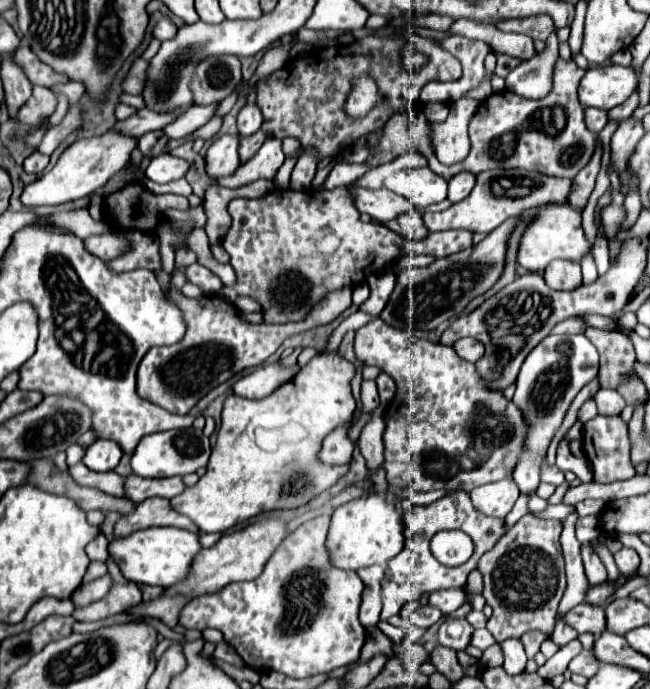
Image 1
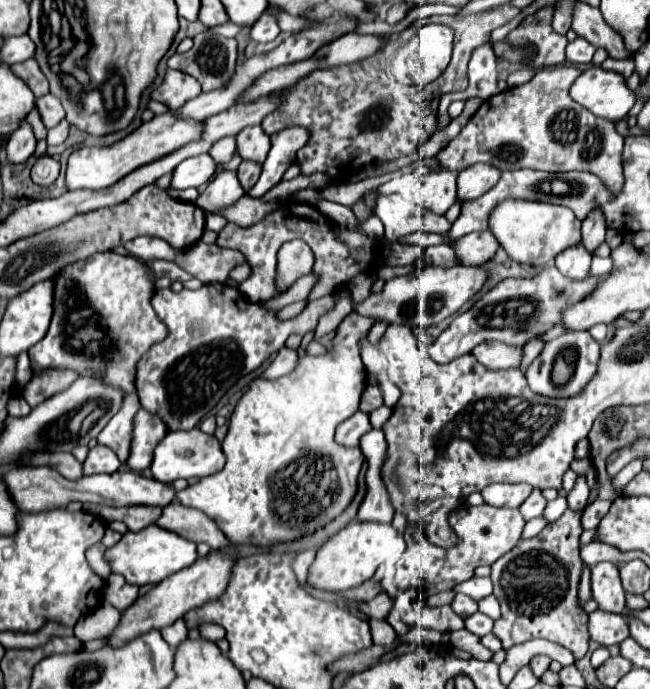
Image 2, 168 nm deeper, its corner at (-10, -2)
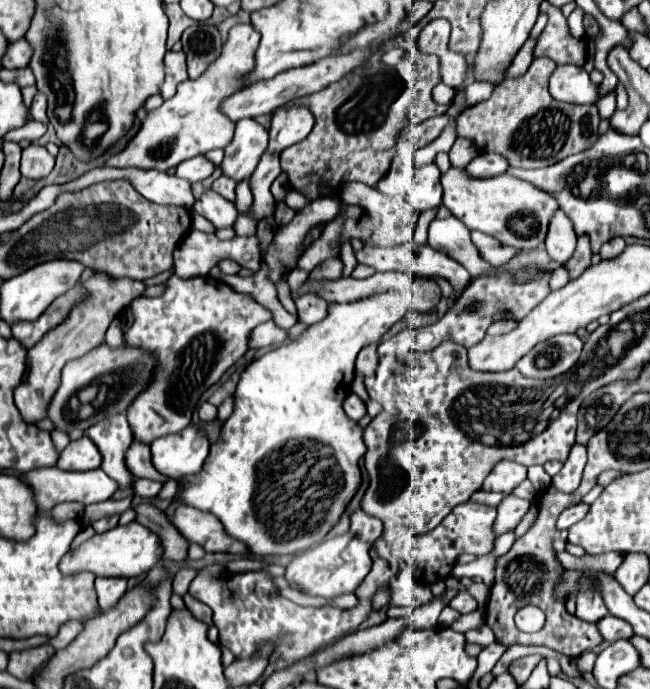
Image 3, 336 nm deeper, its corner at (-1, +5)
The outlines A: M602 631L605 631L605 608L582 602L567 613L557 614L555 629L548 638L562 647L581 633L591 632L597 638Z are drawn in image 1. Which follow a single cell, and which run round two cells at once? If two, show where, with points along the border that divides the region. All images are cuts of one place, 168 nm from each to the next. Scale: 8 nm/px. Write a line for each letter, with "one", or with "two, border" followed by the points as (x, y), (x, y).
A: two, border (556, 620), (560, 619), (578, 634)

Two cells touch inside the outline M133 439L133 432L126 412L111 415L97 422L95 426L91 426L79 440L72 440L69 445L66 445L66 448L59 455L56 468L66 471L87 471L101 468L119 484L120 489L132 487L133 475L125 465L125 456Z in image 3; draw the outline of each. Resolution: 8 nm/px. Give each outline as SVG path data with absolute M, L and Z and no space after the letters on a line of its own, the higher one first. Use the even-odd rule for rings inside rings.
M126 412L111 415L108 418L97 422L95 426L93 425L86 430L85 435L89 439L93 440L93 443L99 450L99 453L101 453L101 457L103 458L100 466L101 470L105 471L112 480L115 480L119 484L120 489L132 487L133 475L128 471L128 468L125 465L125 456L126 450L133 442L134 437Z
M86 435L79 440L72 440L59 455L56 468L66 471L87 471L100 468L103 458Z

